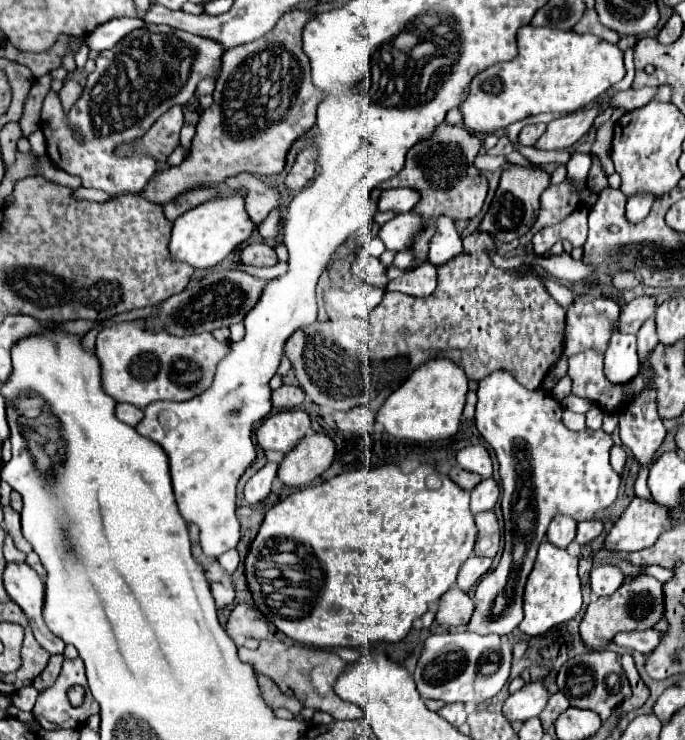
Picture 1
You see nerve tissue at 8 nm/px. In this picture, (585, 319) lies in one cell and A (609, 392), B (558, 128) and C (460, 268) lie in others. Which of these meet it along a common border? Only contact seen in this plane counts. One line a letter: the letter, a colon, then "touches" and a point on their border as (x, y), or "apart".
A: touches (586, 350)
B: apart
C: touches (565, 332)

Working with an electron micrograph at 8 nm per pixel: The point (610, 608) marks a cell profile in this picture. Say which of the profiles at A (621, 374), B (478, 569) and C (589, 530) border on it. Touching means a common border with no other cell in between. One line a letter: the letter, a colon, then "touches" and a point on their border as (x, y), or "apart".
A: apart
B: apart
C: apart

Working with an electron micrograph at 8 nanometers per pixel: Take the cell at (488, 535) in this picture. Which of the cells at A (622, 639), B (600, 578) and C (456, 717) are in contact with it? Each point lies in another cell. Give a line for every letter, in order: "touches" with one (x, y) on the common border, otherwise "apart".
A: apart
B: apart
C: apart

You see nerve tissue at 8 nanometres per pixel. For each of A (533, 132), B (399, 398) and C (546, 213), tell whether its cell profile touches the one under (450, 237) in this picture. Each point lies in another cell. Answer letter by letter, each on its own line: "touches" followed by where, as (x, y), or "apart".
A: apart
B: apart
C: apart

